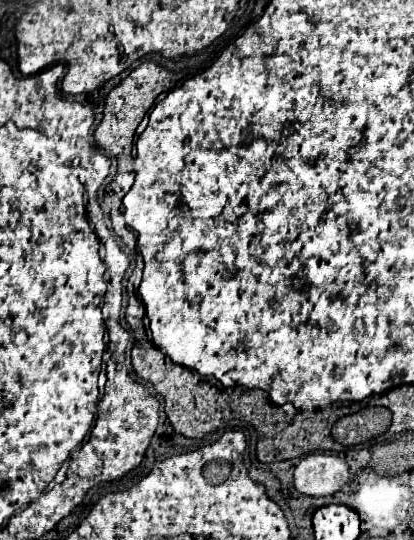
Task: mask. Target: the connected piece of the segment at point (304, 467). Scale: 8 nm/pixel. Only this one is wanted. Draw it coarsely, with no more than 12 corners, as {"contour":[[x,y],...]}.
{"contour":[[309,454],[295,468],[305,496],[333,496],[349,482],[337,454]]}

